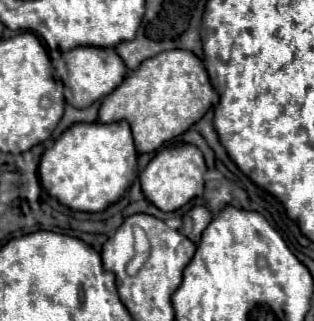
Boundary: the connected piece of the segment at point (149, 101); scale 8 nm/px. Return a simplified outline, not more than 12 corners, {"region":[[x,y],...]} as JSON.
{"region":[[189,50],[133,70],[99,108],[137,152],[187,132],[219,95]]}

